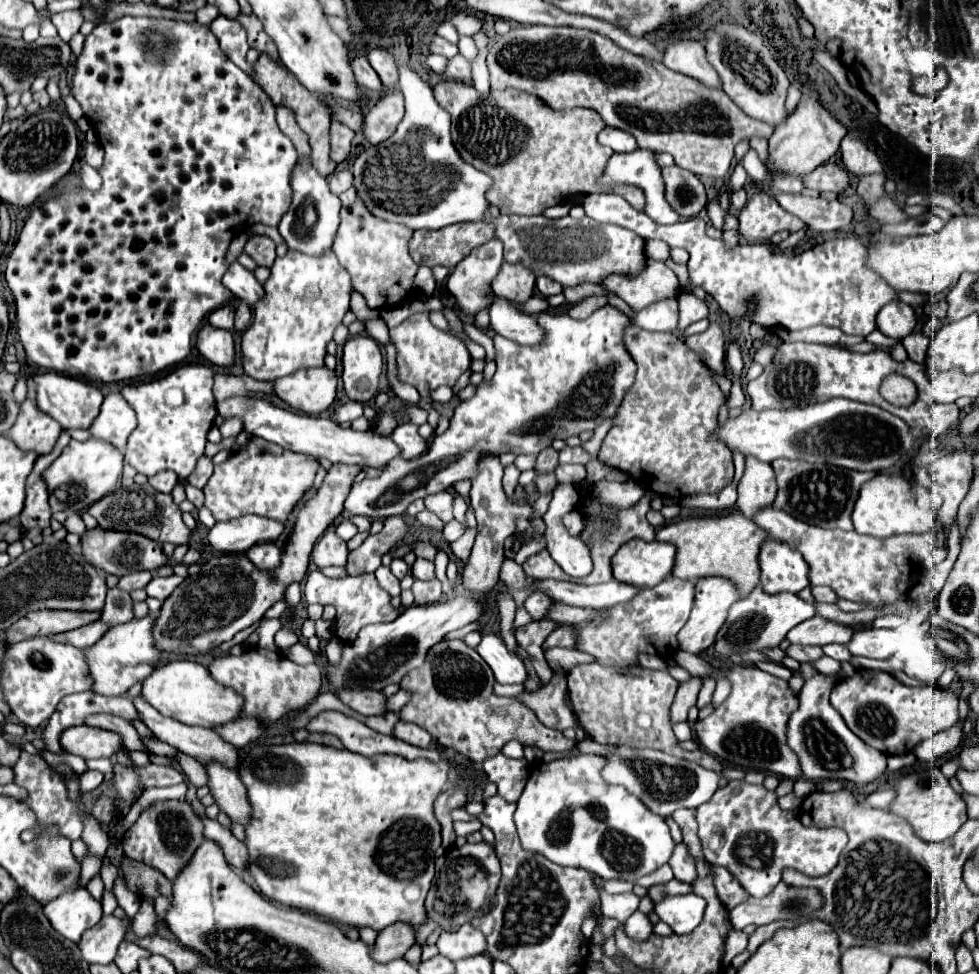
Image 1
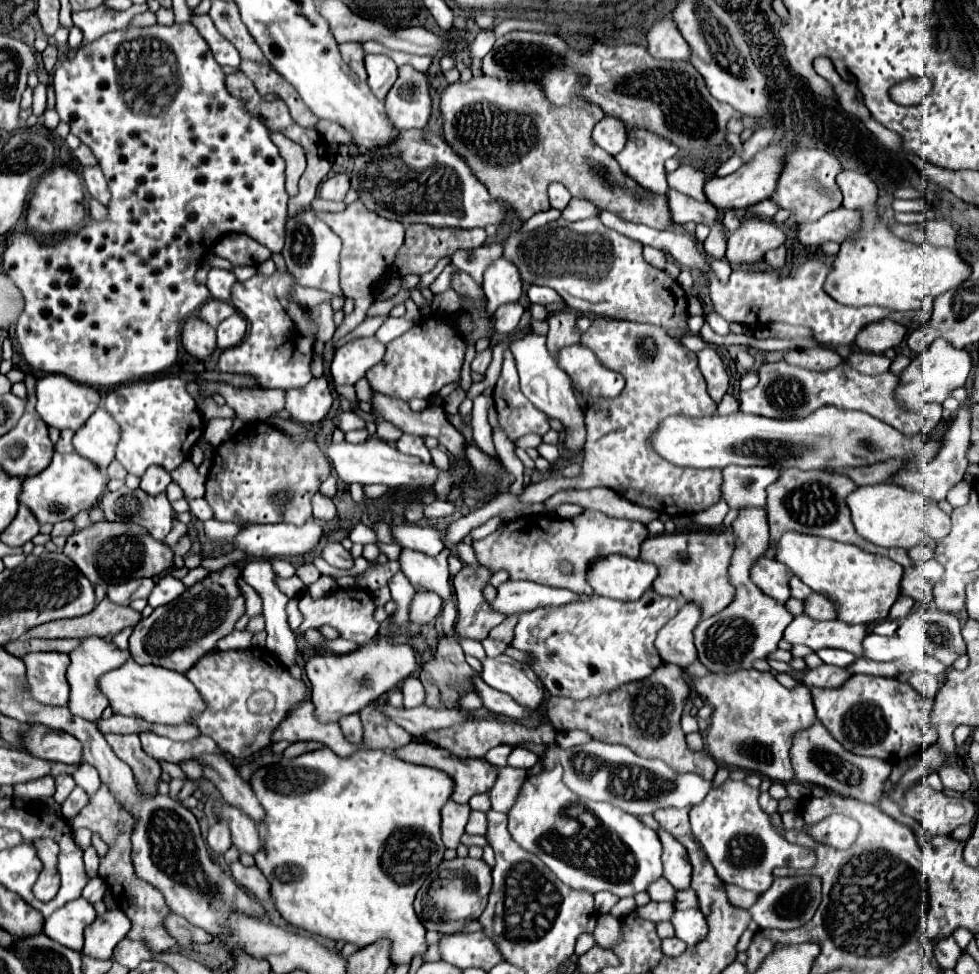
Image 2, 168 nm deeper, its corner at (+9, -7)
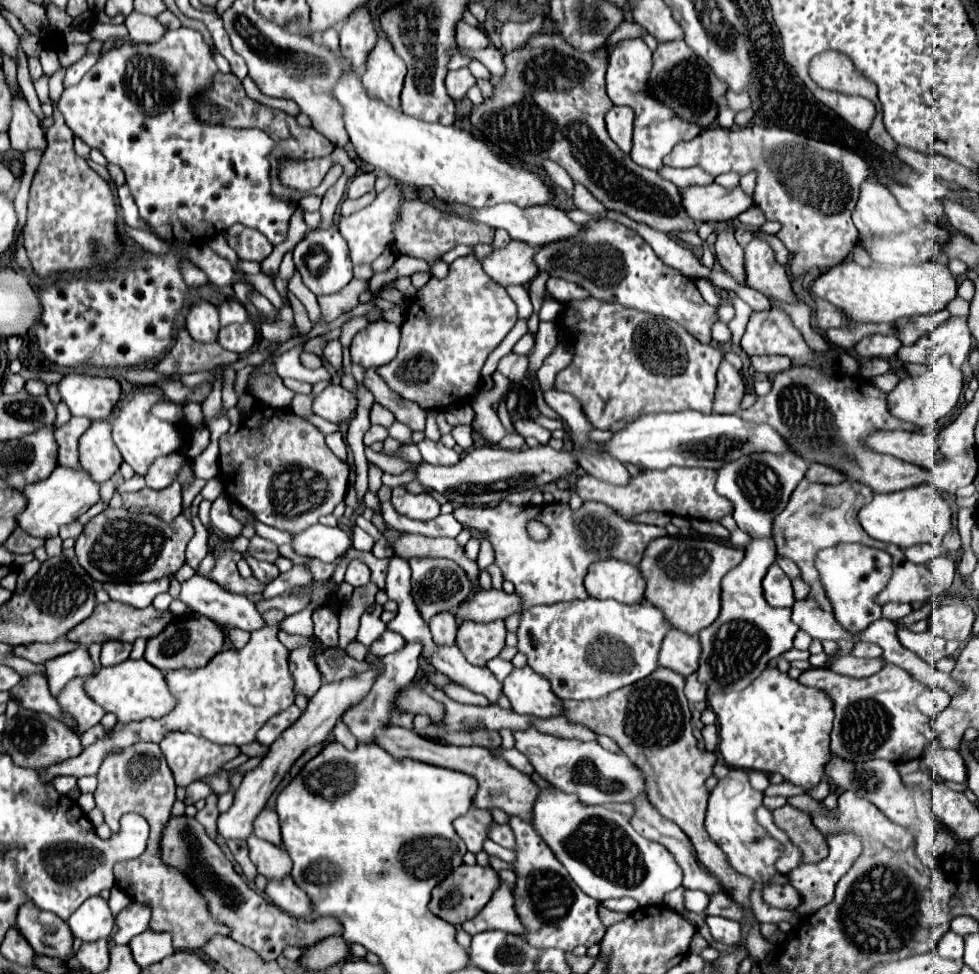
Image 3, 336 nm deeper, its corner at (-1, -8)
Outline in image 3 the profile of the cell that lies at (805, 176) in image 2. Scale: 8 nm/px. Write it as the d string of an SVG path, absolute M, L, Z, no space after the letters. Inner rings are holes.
M749 124L743 128L731 128L731 130L707 128L693 140L679 142L663 158L663 164L671 168L699 166L711 176L719 176L725 172L735 172L739 176L745 176L749 172L755 172L757 174L757 186L753 194L755 206L761 208L767 220L775 220L781 224L777 238L785 244L785 248L791 254L791 260L789 260L791 276L805 276L813 268L829 270L837 266L839 262L851 256L855 242L859 240L859 232L851 220L851 214L859 200L861 184L869 178L869 164L847 148L841 148L829 142L819 142L783 128L761 128L761 126Z

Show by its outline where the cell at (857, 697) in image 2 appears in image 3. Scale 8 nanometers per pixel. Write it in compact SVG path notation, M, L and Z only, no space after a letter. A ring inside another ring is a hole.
M885 664L875 676L867 676L863 680L855 680L849 676L839 676L837 672L831 672L827 668L809 668L801 672L797 678L803 686L813 686L819 690L825 690L835 700L835 722L831 730L831 752L847 762L867 762L875 758L891 760L893 764L909 762L923 756L923 750L935 740L935 732L931 724L927 722L927 716L915 708L915 698L925 690L925 686L917 680L913 680L903 668Z

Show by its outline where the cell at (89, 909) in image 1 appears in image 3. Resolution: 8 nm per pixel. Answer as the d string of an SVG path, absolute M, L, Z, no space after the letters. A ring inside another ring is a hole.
M95 896L85 900L77 908L77 912L71 914L67 924L75 938L81 938L83 942L93 942L99 938L107 938L111 934L113 914L107 902L101 896Z

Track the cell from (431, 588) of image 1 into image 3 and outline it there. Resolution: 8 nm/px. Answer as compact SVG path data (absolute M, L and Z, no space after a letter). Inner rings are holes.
M441 612L431 618L429 622L431 636L435 644L439 646L453 646L455 644L455 632L457 632L457 622L451 612Z

